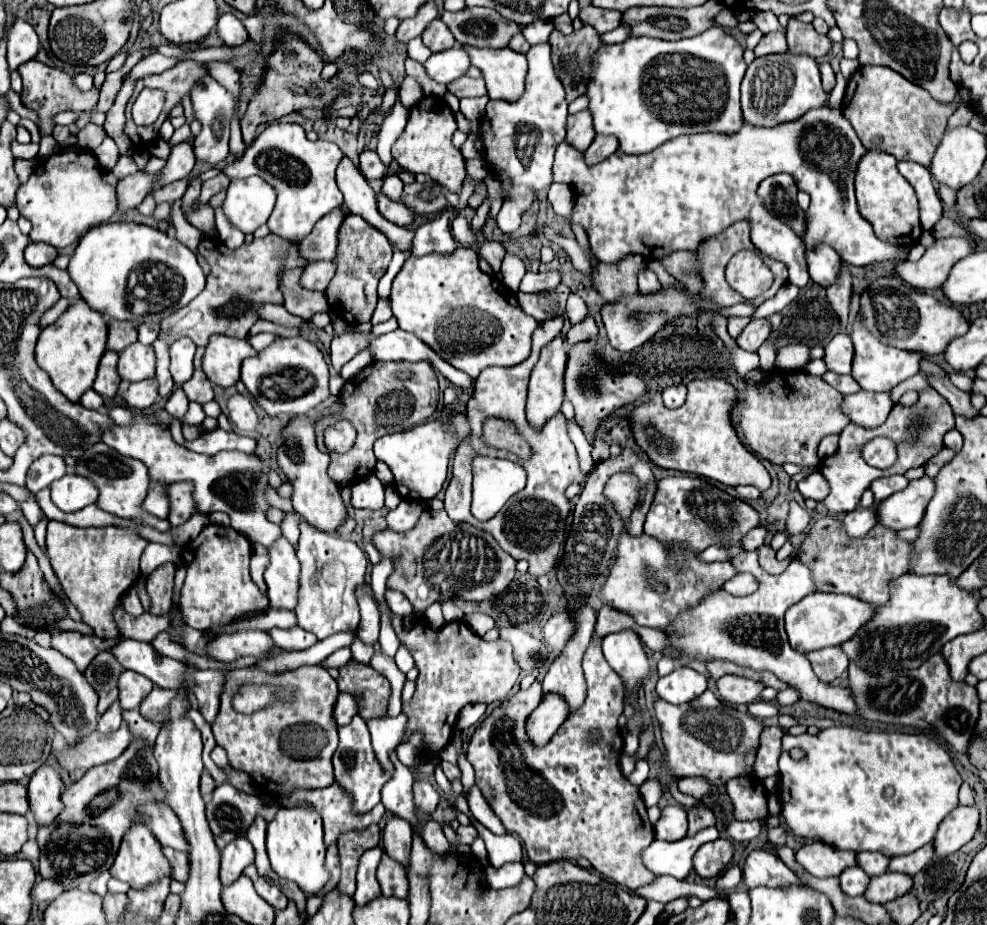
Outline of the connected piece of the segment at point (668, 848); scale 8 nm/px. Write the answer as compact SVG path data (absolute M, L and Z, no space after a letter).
M706 828L700 830L696 836L686 836L678 842L660 842L654 840L642 854L642 862L648 870L652 870L652 874L662 876L674 876L676 880L684 880L690 870L692 870L692 856L694 852L710 840L716 840L720 836L718 828Z

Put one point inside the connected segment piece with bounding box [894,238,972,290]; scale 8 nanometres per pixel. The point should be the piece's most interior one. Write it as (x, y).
(929, 272)

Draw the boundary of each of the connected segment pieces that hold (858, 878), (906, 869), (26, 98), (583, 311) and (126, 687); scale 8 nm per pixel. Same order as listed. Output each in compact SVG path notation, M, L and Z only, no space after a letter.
M858 866L848 868L848 870L844 870L840 874L840 886L848 896L862 896L866 886L868 886L868 882L870 882L870 878Z
M926 844L926 846L918 848L912 854L904 854L904 856L890 858L888 870L890 872L902 872L902 874L914 876L914 874L918 874L932 860L932 856L934 856L934 846L932 844Z
M30 60L30 62L24 62L20 68L20 76L22 76L22 82L24 82L24 88L22 88L22 104L30 110L34 110L38 114L38 130L40 130L40 136L48 136L52 134L56 122L54 122L54 116L64 112L64 110L72 110L72 112L86 112L86 110L92 110L98 102L98 88L92 88L88 92L82 92L76 88L74 84L74 78L58 68L50 68L38 60Z
M570 294L570 298L568 298L568 304L566 304L566 314L568 314L568 318L570 318L570 322L580 322L580 320L584 320L588 313L587 305L578 295Z
M124 670L124 674L120 674L120 682L118 682L122 710L138 708L140 702L150 694L152 688L154 688L154 684L146 676L140 676L132 670Z

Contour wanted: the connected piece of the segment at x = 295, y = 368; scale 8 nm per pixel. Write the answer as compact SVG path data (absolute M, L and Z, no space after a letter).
M276 338L272 346L242 362L242 382L268 416L306 416L328 396L328 364L324 354L306 338Z

